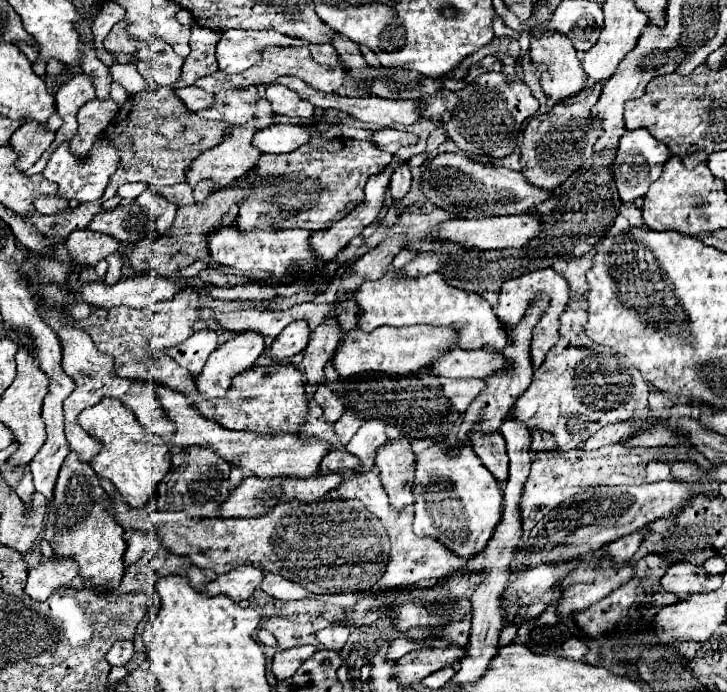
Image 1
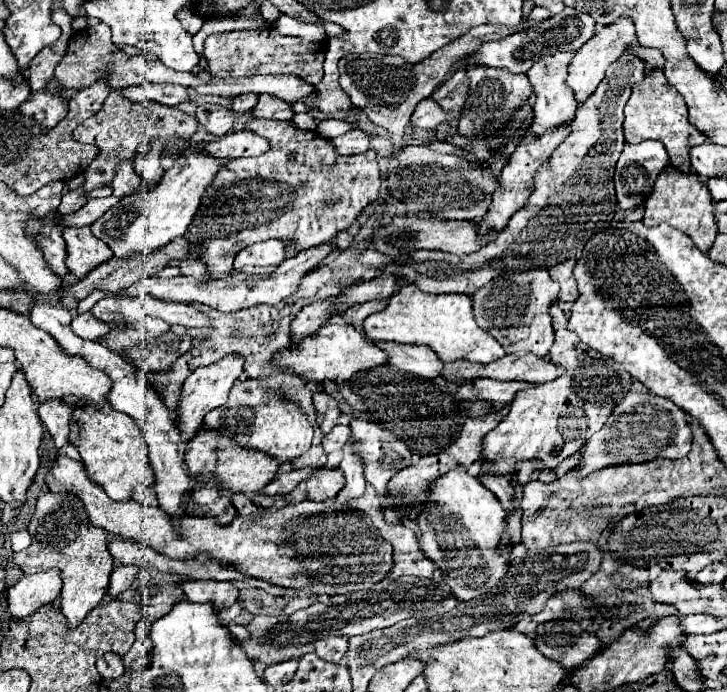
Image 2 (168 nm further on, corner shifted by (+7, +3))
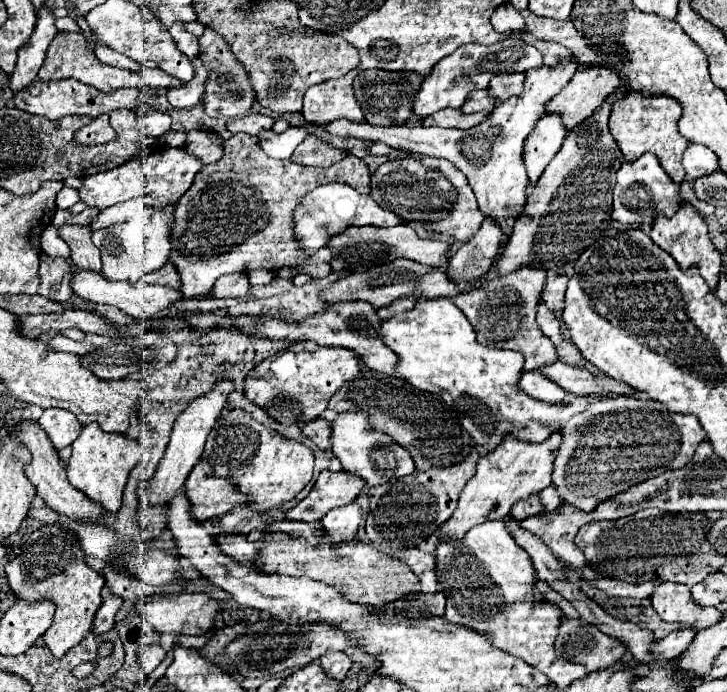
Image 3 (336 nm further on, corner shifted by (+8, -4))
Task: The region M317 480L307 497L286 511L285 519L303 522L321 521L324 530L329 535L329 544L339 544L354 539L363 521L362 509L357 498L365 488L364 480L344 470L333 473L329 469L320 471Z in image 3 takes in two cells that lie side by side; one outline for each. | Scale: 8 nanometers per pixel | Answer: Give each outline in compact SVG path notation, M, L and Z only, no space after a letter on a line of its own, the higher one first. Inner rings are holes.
M325 469L317 480L307 497L286 511L286 520L320 522L331 509L352 503L365 488L364 480L344 470L333 473Z
M356 498L349 505L331 509L321 523L329 535L329 544L339 544L354 539L362 521L362 509Z

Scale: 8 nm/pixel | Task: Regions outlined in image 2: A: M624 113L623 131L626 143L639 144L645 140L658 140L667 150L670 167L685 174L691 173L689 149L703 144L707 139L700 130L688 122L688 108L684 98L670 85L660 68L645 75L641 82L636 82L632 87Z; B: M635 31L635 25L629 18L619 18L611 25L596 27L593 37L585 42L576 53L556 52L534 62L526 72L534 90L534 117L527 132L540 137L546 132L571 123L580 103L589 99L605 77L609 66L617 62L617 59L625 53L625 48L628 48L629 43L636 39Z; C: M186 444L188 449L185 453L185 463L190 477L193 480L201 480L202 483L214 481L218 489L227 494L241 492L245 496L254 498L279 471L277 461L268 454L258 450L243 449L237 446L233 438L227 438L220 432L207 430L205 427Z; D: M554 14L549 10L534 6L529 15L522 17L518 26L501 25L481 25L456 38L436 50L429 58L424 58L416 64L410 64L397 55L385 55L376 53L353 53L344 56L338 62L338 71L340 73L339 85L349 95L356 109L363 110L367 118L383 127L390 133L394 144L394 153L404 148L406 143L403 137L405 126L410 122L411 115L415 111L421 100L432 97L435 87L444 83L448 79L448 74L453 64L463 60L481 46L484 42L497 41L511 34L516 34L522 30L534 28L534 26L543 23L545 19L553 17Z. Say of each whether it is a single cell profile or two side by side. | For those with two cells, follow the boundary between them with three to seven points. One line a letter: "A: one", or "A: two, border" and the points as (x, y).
A: one
B: two, border (574, 53), (568, 65), (565, 83), (579, 103)
C: one
D: one

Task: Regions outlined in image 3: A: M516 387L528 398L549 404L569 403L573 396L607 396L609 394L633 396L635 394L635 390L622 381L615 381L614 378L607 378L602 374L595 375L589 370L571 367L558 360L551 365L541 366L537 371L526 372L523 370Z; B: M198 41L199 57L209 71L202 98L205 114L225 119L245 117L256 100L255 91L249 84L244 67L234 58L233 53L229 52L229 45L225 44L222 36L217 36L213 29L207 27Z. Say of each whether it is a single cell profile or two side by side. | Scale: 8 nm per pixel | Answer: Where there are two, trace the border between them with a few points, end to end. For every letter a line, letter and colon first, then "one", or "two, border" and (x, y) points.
A: two, border (536, 371), (555, 383), (573, 395)
B: one

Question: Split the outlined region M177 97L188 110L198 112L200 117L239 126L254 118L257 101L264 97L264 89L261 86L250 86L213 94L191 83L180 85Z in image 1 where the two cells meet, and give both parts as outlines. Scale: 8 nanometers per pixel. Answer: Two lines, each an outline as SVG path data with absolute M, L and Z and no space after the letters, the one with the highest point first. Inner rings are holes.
M180 85L177 88L177 97L180 97L181 102L191 111L202 111L209 109L215 102L215 94L205 91L197 85Z
M261 86L229 89L215 93L215 102L209 109L198 111L200 117L224 121L230 126L245 125L254 118L257 101L264 97Z

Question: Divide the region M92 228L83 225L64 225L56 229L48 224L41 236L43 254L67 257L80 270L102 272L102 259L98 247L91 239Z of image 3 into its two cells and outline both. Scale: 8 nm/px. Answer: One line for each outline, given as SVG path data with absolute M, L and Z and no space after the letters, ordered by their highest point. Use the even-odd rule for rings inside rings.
M48 224L41 236L41 244L43 254L51 256L67 257L71 254L68 244L60 237L58 229L54 225Z
M64 225L58 232L71 250L69 254L71 264L80 270L102 272L101 254L91 239L92 228L83 225Z

